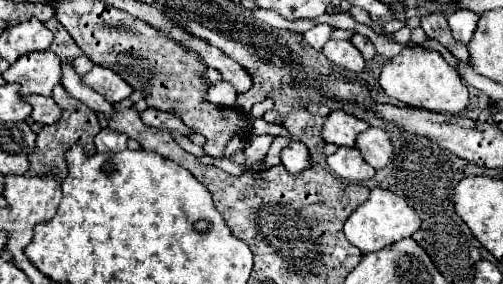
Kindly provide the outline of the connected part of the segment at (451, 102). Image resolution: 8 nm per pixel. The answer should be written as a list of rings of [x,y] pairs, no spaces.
[[[405,46],[401,54],[389,60],[381,70],[379,84],[391,98],[397,98],[407,106],[425,108],[431,112],[457,114],[469,102],[467,86],[463,86],[461,76],[443,60],[437,50],[427,50],[421,46]]]

